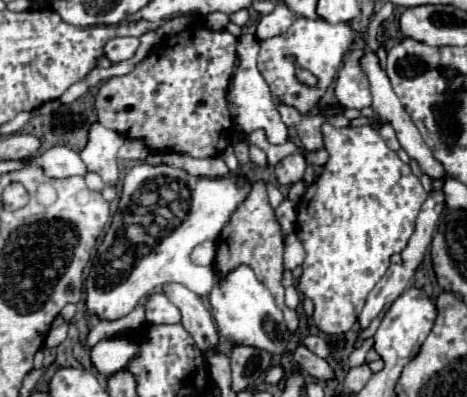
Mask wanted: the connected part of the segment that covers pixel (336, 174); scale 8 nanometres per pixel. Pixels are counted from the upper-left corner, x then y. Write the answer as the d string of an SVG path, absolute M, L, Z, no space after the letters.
M324 123L322 137L330 159L298 203L296 235L306 249L306 259L302 263L304 273L298 279L298 291L314 303L314 325L326 335L342 335L356 323L368 293L390 267L390 257L394 253L402 253L408 245L408 239L416 227L418 211L428 193L410 167L400 161L396 151L388 149L374 127L362 125L338 129Z

